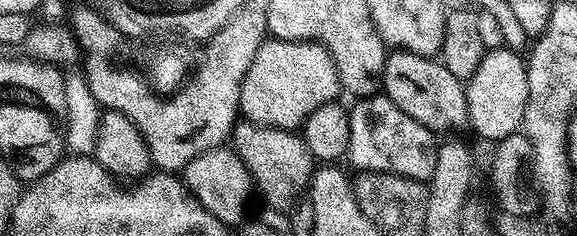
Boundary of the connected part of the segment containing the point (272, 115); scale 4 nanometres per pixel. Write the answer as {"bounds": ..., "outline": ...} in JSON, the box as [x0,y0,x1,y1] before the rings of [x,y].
{"bounds":[239,39,341,131],"outline":[[[268,39],[253,55],[253,63],[249,63],[249,71],[241,83],[239,112],[256,125],[295,131],[317,107],[336,100],[338,93],[341,93],[339,72],[331,52],[318,41]]]}

